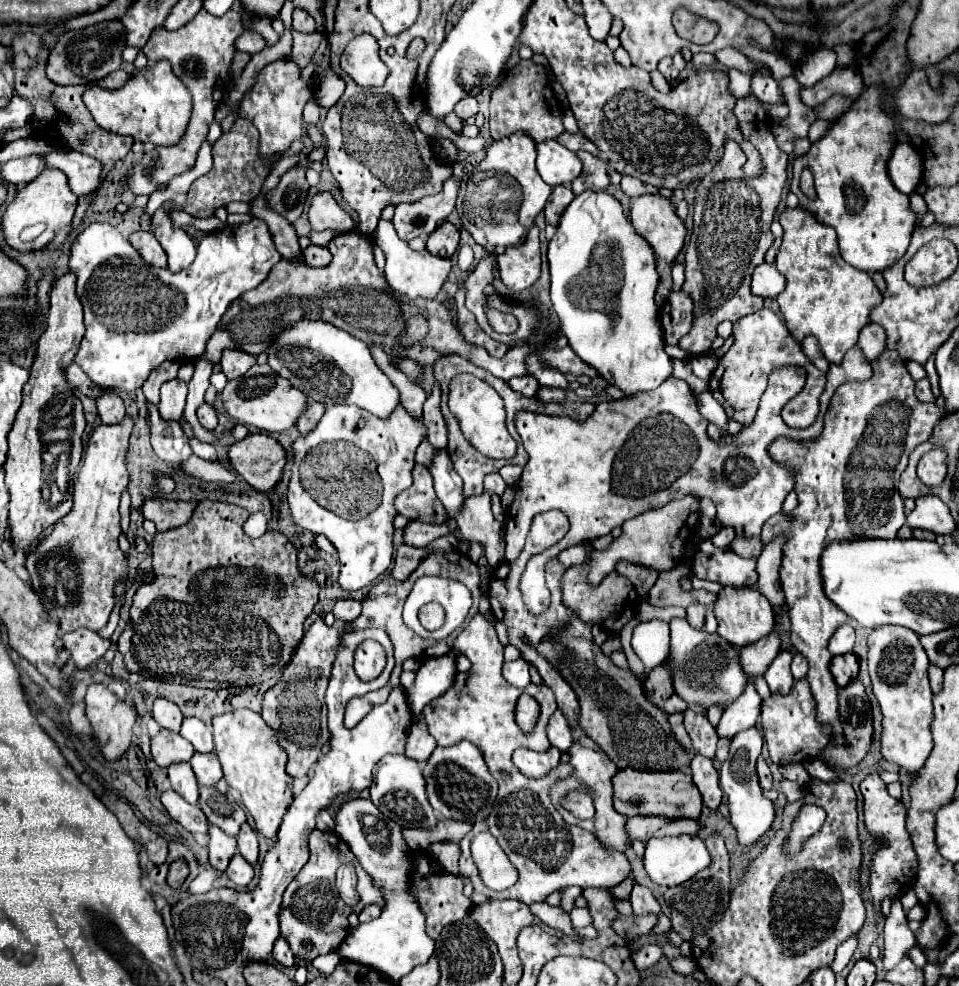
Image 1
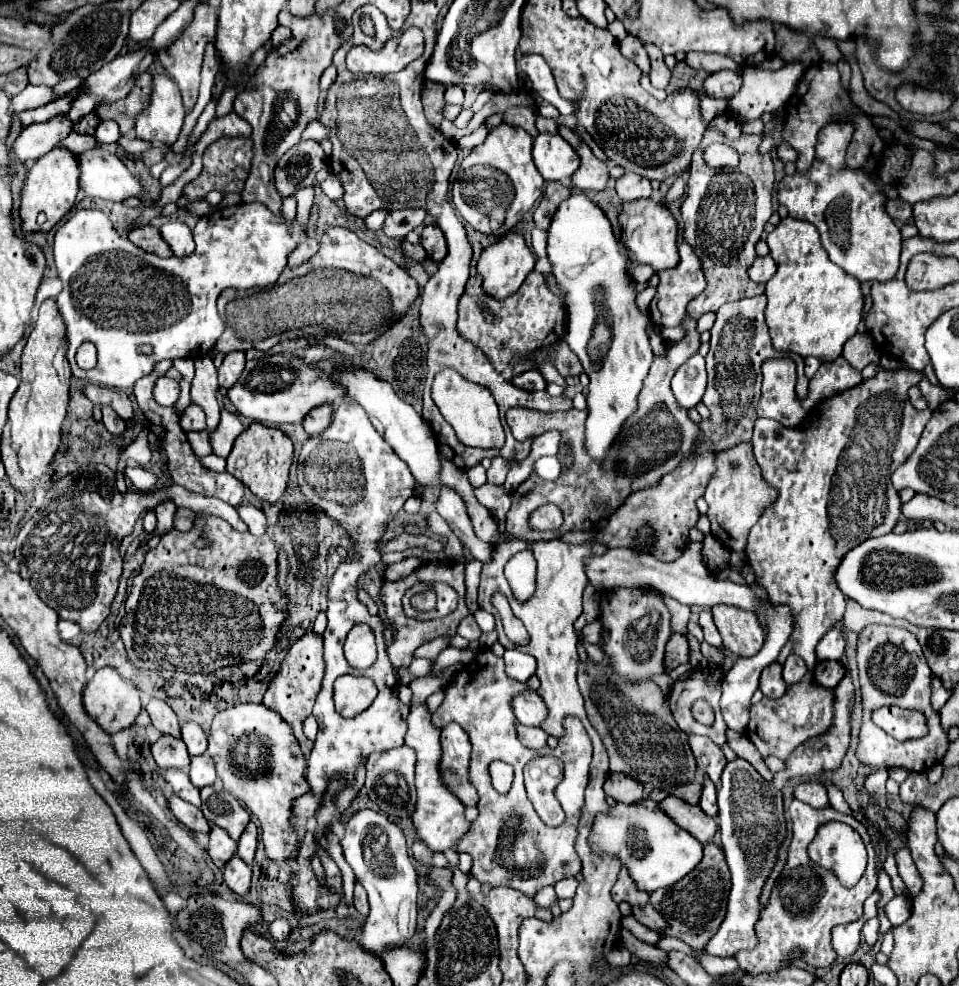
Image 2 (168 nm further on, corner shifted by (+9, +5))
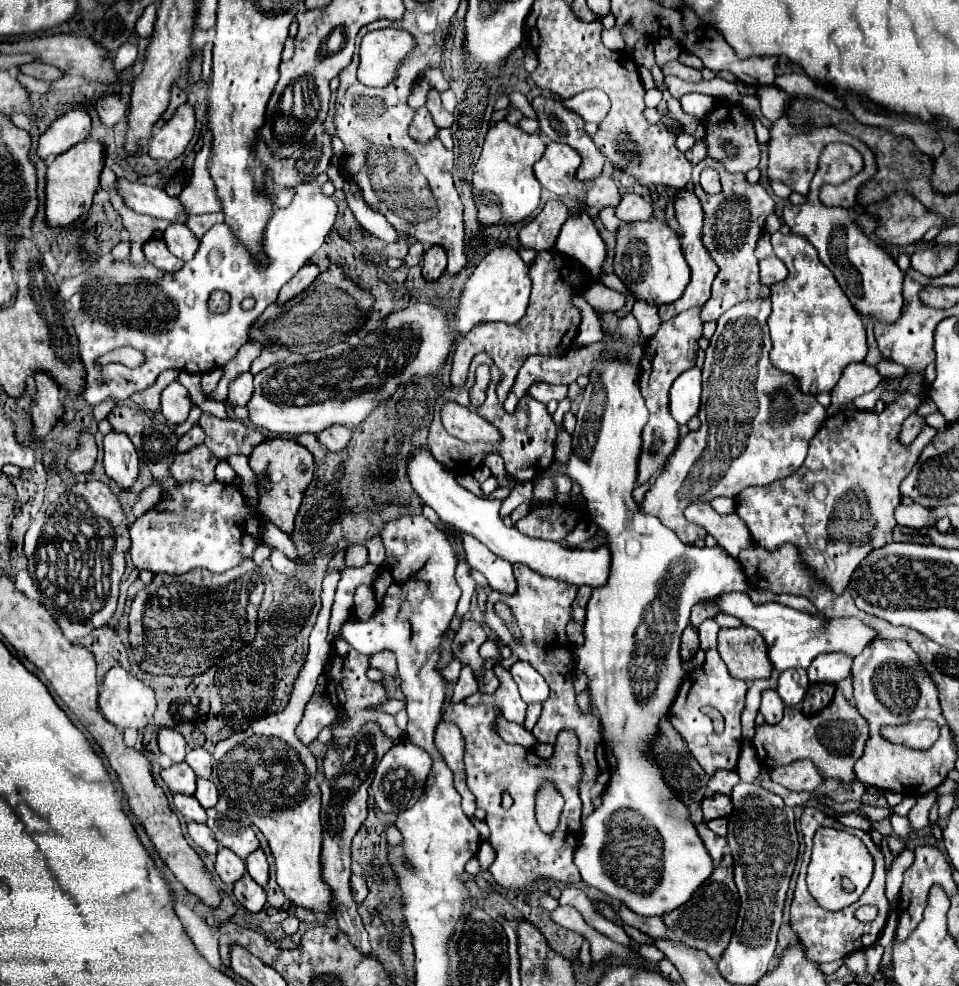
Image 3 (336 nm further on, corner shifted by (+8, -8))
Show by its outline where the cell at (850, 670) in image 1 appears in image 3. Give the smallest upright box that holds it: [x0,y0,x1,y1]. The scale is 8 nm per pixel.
[803,684,835,716]

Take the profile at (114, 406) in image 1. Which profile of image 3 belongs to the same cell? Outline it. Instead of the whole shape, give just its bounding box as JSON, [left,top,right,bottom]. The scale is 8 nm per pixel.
[103,432,139,490]

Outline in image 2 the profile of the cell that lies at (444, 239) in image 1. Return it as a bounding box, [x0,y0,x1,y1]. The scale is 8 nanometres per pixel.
[422,225,446,261]

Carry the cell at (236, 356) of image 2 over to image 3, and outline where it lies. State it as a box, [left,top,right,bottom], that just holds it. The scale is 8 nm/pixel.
[227,372,253,406]

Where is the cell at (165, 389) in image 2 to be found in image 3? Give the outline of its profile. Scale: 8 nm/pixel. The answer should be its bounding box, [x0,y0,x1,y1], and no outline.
[161,382,192,424]

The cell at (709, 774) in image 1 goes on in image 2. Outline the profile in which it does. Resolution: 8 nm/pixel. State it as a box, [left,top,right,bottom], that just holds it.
[700,775,716,817]

